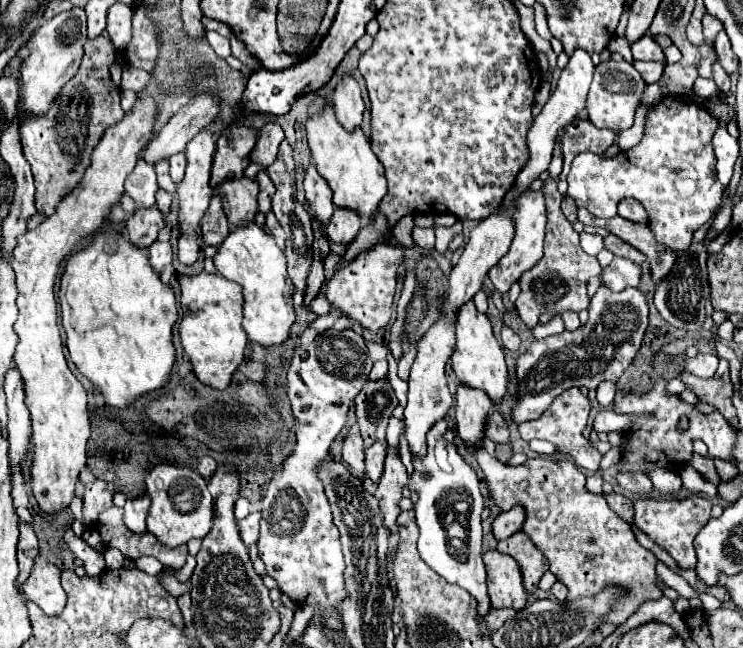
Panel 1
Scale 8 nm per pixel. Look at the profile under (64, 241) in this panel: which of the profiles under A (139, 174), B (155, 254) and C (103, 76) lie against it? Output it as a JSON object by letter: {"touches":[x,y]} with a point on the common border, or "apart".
{"A":{"touches":[129,174]},"B":"apart","C":{"touches":[86,167]}}

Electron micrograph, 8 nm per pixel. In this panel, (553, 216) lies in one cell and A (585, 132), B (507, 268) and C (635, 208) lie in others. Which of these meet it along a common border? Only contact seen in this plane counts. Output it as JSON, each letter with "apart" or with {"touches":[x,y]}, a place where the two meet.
{"A":{"touches":[561,166]},"B":{"touches":[544,234]},"C":"apart"}

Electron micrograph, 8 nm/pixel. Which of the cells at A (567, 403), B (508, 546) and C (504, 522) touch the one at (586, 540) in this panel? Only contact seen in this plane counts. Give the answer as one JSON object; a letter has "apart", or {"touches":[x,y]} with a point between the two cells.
{"A":{"touches":[574,462]},"B":{"touches":[537,547]},"C":{"touches":[524,513]}}

